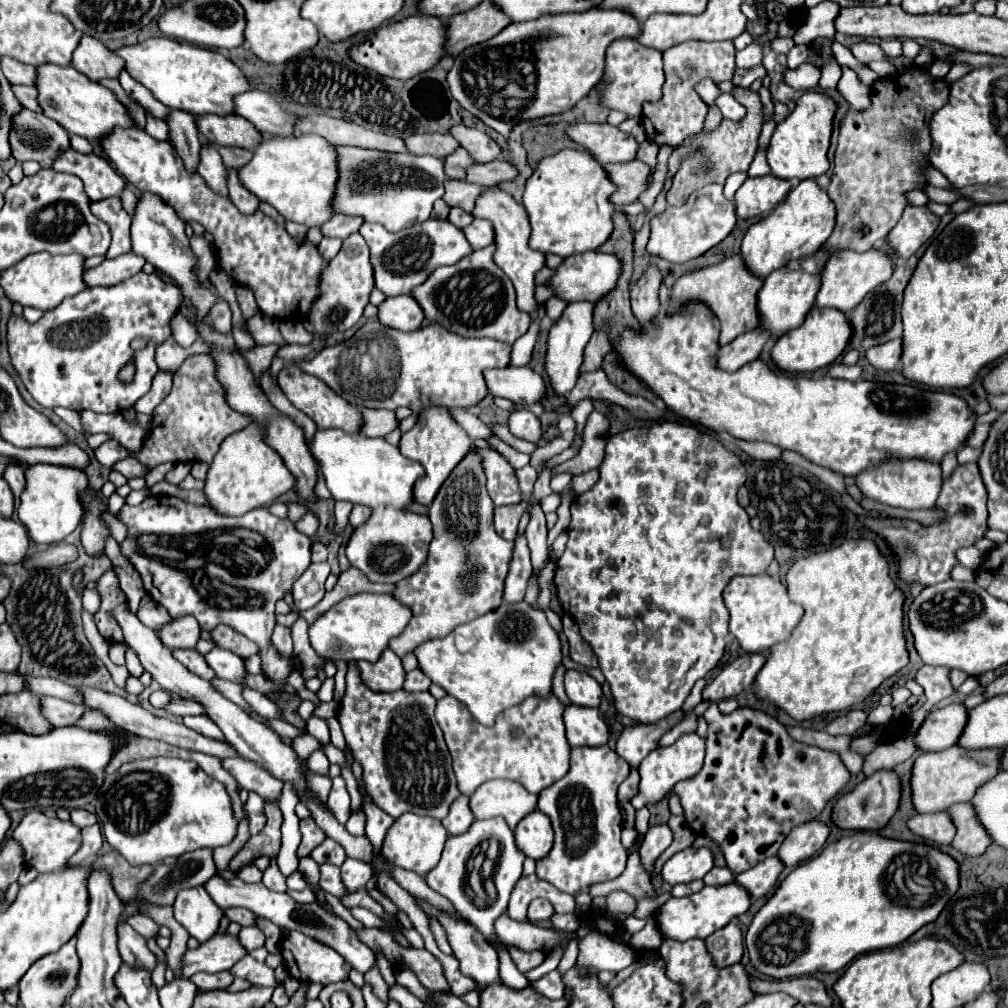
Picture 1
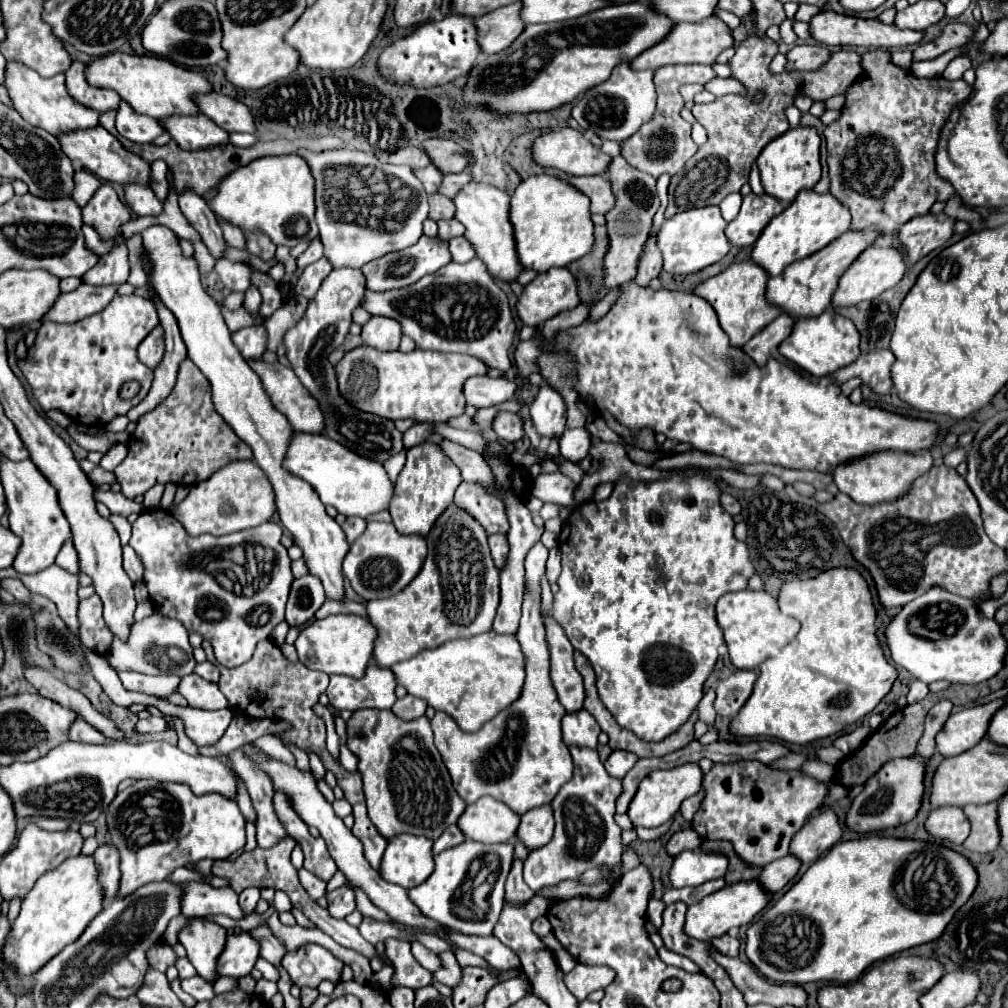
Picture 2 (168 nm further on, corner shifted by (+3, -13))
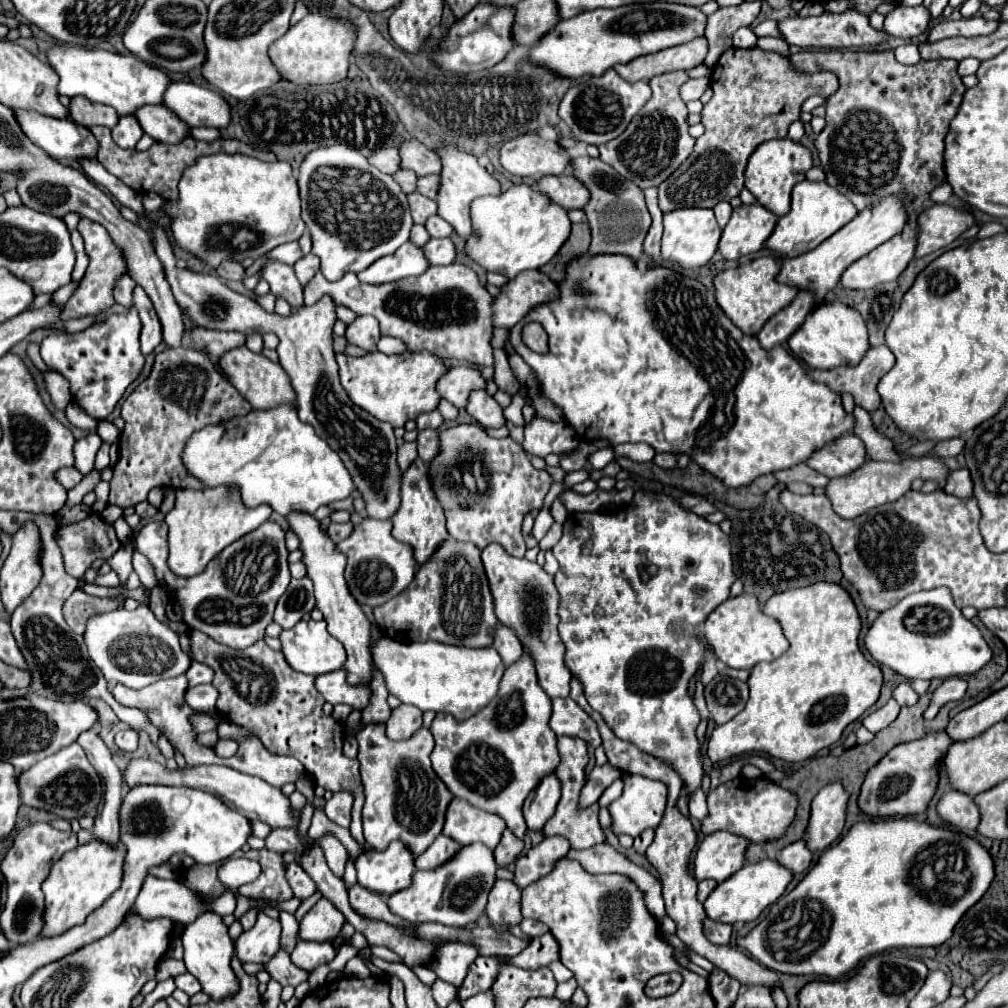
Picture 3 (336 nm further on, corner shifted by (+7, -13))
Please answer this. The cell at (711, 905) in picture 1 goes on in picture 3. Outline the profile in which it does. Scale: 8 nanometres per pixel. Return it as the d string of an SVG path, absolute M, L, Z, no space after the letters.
M758 861L754 865L744 865L740 871L736 871L730 879L720 883L704 901L704 911L708 919L718 923L748 923L758 919L758 915L772 903L778 901L778 897L786 891L788 883L792 881L792 873L788 873L782 865L776 861Z

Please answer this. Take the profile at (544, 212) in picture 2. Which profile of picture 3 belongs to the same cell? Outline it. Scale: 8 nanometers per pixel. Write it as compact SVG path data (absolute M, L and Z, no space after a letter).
M524 183L512 185L506 193L496 197L478 197L470 205L470 215L476 235L466 243L468 255L484 269L502 273L510 279L522 271L546 265L568 241L572 231L568 211L536 187Z

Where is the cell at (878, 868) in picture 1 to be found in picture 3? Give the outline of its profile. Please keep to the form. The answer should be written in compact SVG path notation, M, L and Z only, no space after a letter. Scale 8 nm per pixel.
M914 819L860 821L820 855L806 877L790 893L782 895L760 923L738 939L738 945L760 965L776 973L842 979L860 961L886 949L942 945L966 909L984 895L990 881L992 857L966 833L938 829Z

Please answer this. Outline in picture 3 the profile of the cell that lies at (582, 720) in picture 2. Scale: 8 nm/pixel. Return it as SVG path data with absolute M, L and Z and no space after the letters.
M566 697L566 699L554 699L552 705L554 705L554 711L550 717L550 729L556 735L580 737L592 747L598 747L602 743L596 721L584 709L580 709L576 701Z

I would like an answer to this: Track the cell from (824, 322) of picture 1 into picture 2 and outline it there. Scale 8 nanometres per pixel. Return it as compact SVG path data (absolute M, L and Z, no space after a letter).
M826 309L818 317L798 319L792 335L786 341L782 341L780 353L792 363L796 363L800 369L804 369L806 373L814 377L824 377L856 361L856 357L860 355L860 335L852 319L838 315L834 309Z

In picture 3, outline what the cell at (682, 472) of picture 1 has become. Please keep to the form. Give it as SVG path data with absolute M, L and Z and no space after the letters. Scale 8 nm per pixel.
M636 489L630 505L616 507L614 511L570 513L566 523L564 523L562 537L554 545L552 553L560 563L560 569L554 575L554 583L556 583L556 589L560 593L558 633L560 633L562 641L564 641L564 645L566 645L566 667L582 681L584 693L586 693L586 699L588 699L590 707L596 709L604 717L608 727L620 739L630 741L630 743L638 745L640 749L644 749L644 751L672 763L674 769L680 773L682 781L686 783L688 791L692 793L694 789L700 787L702 763L700 763L700 753L698 753L700 743L696 739L696 727L700 723L700 717L698 717L698 709L694 705L694 697L690 697L690 693L688 693L688 687L690 687L690 679L694 677L694 673L702 665L704 653L706 653L706 647L708 647L706 641L702 641L702 623L716 609L716 605L720 605L722 601L726 601L730 597L730 587L736 581L734 559L732 559L728 535L722 533L722 529L716 523L710 523L706 517L700 517L700 515L684 509L676 497L672 497L668 493L650 491L650 489Z

